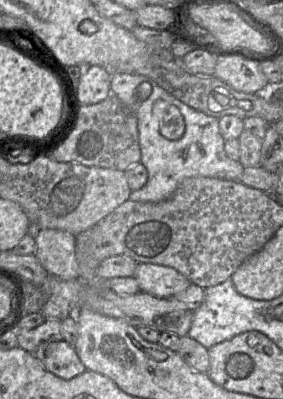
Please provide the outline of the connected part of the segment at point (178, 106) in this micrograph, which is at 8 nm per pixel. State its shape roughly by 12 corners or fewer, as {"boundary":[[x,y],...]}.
{"boundary":[[111,72],[137,117],[146,184],[160,202],[185,178],[240,181],[217,118],[151,78]]}

